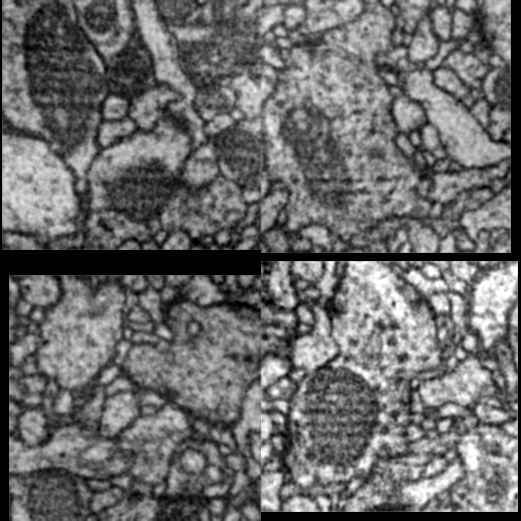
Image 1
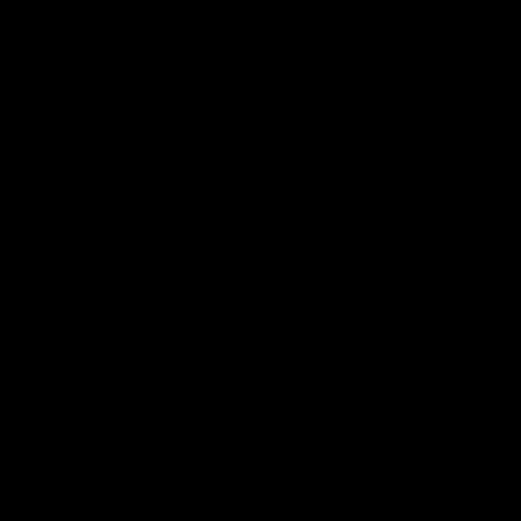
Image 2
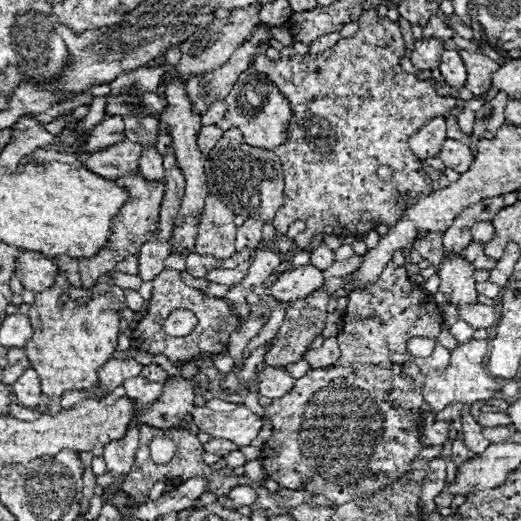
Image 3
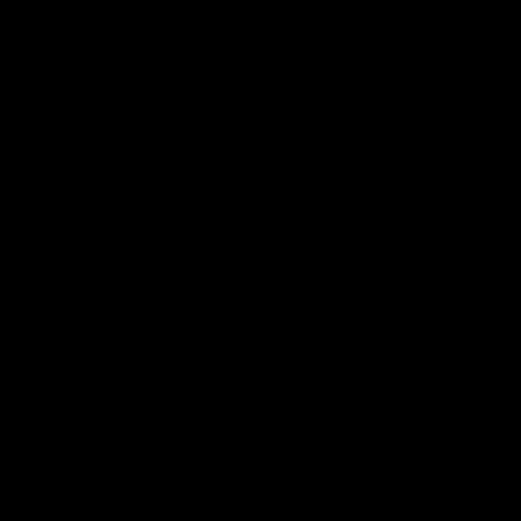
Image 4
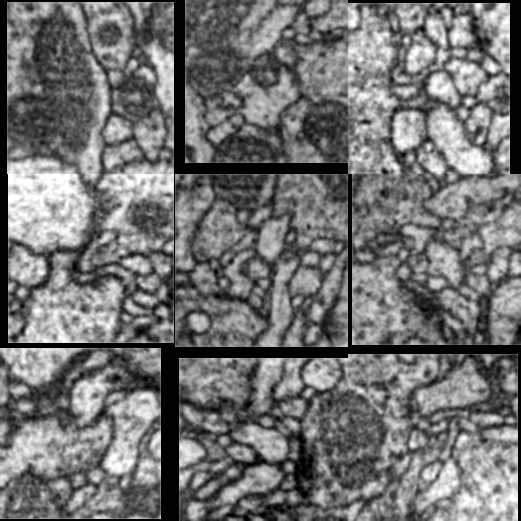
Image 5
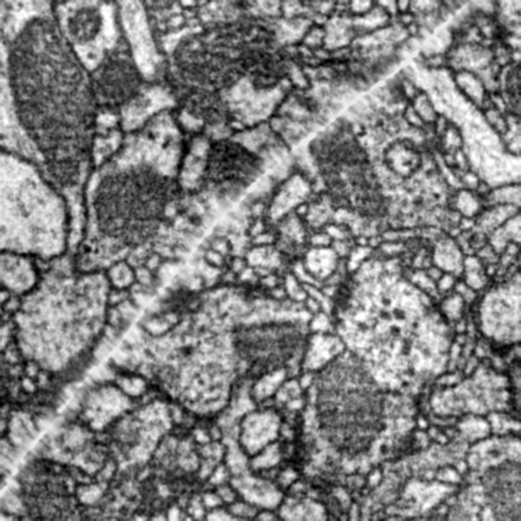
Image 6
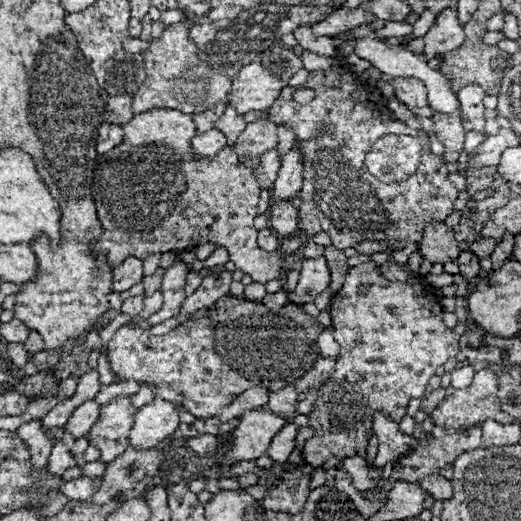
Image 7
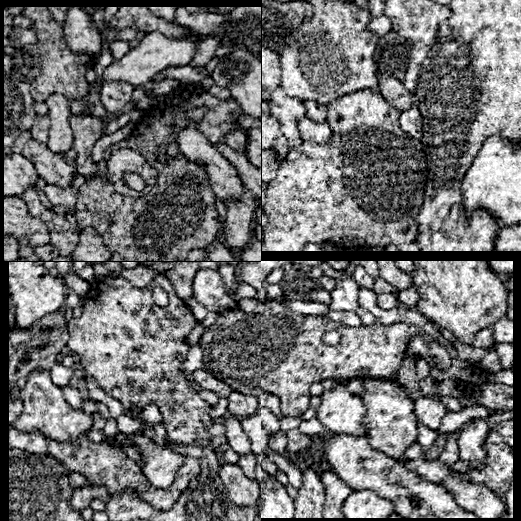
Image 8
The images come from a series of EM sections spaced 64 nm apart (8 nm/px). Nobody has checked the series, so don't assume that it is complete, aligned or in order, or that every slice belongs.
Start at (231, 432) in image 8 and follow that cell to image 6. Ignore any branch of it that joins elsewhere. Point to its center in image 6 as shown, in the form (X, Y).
(272, 456)

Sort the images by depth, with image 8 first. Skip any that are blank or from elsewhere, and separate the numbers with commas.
8, 7, 6, 1, 5, 3

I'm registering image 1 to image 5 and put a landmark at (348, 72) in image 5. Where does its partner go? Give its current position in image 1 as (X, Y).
(347, 62)

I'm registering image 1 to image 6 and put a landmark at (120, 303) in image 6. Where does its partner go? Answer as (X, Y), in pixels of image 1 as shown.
(134, 311)

